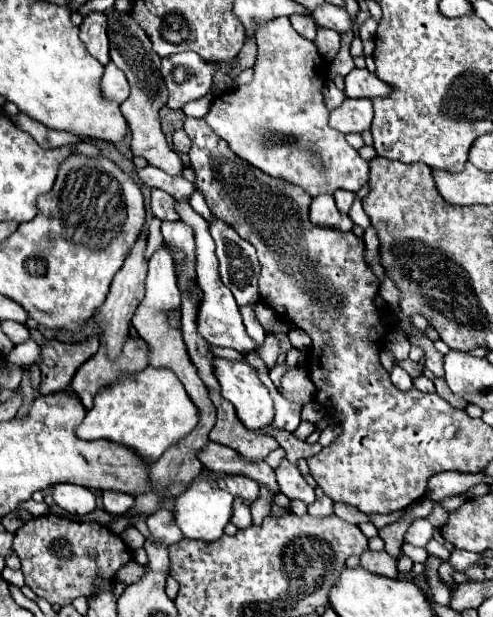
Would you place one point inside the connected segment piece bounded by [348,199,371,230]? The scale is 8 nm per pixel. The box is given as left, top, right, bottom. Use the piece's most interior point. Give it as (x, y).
(358, 216)

